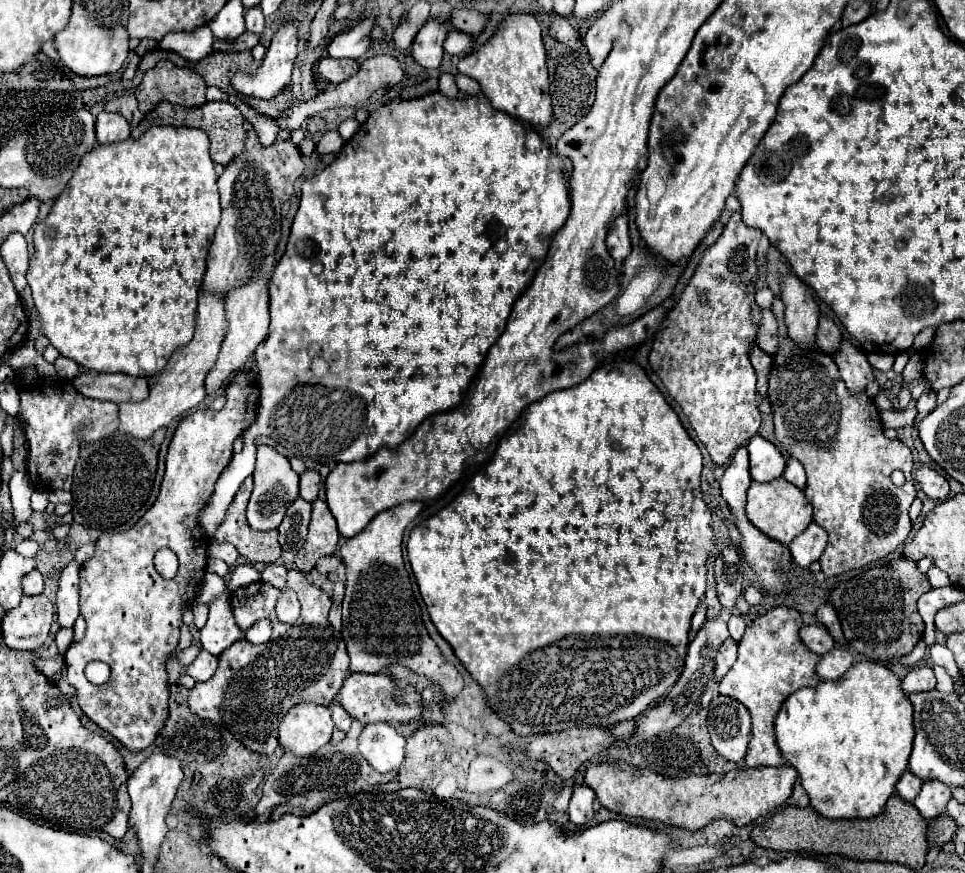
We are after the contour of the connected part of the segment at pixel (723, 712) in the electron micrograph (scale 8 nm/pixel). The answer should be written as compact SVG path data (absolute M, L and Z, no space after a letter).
M715 694L709 704L707 728L713 748L731 762L743 762L751 740L751 716L749 710L729 698Z

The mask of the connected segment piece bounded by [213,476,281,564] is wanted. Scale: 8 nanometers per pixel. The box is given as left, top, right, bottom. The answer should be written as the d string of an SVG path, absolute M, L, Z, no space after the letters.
M247 476L227 510L227 518L223 520L213 538L217 542L231 542L237 548L237 552L245 556L249 562L271 564L281 554L281 546L277 542L277 530L257 532L249 528L245 520L245 508L251 490L253 490L253 476Z

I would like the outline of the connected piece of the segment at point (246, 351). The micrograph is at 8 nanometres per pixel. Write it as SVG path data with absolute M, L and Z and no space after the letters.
M253 272L241 286L233 288L229 294L227 294L227 304L225 304L225 310L227 310L227 320L229 320L229 330L227 330L227 336L223 340L223 346L221 346L221 352L219 352L219 358L213 366L213 370L207 374L207 380L205 380L205 388L207 388L207 394L215 394L219 392L225 382L243 368L245 360L255 352L257 344L265 340L267 336L267 326L269 326L269 288L267 288L269 280L263 276L263 272Z

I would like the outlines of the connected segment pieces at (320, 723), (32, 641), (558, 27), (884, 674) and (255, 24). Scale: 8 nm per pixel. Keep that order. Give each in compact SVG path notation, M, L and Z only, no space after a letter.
M319 704L293 706L279 724L279 744L297 756L311 756L331 740L331 710Z
M45 594L23 596L21 604L9 610L1 622L3 640L13 650L37 650L45 644L55 606Z
M555 10L549 12L551 16L551 36L563 44L571 44L571 50L581 50L581 40L579 40L579 30L563 16L559 16Z
M863 660L857 662L849 668L849 672L845 672L845 676L841 676L841 680L827 680L827 682L819 682L813 688L799 688L797 692L793 692L789 696L789 700L783 702L783 706L779 708L777 716L775 716L775 742L785 758L787 764L791 764L801 780L801 786L805 788L805 792L811 798L811 806L825 818L873 818L879 812L883 812L887 798L895 792L895 784L899 780L899 776L907 770L907 762L911 756L911 744L913 744L913 706L907 698L907 694L901 690L901 680L883 664L873 662L873 660Z
M259 6L245 10L245 24L247 24L247 30L253 32L253 34L261 34L263 32L265 18L263 18L263 12L261 12Z

